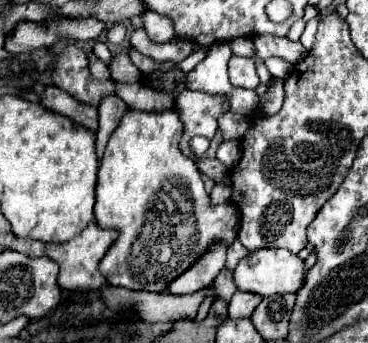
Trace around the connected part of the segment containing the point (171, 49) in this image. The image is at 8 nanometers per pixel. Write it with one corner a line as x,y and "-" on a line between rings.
134,30
130,44
132,44
132,48
140,50
144,56
150,56
152,60
156,60
160,64
164,64
164,62
178,64
192,54
190,40
172,40
166,44
152,44
152,40
146,38
144,30

